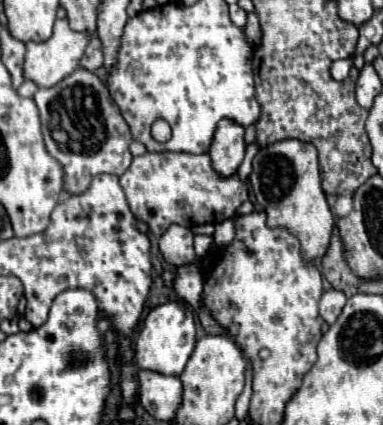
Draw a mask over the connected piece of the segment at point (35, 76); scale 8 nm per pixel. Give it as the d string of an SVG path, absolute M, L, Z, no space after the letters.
M66 18L56 20L54 34L44 42L26 42L26 62L24 62L24 76L32 82L36 82L40 88L50 88L64 80L68 74L72 74L80 66L80 58L86 50L86 44L90 42L88 32L74 32L68 26Z

